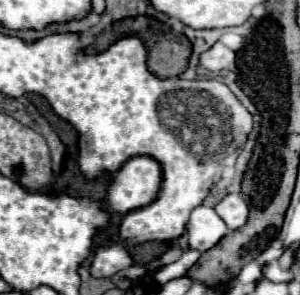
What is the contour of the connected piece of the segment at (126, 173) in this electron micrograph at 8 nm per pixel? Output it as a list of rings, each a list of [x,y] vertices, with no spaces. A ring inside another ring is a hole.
[[[149,156],[127,160],[113,176],[107,200],[115,212],[131,212],[155,200],[161,186],[161,166]]]

